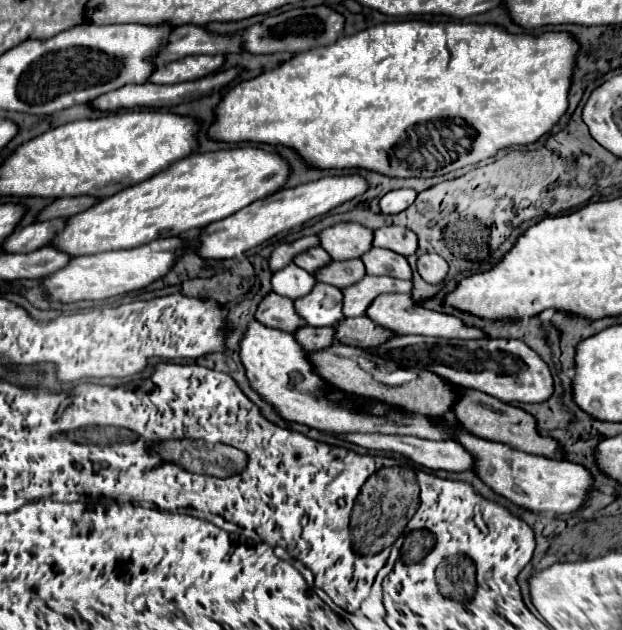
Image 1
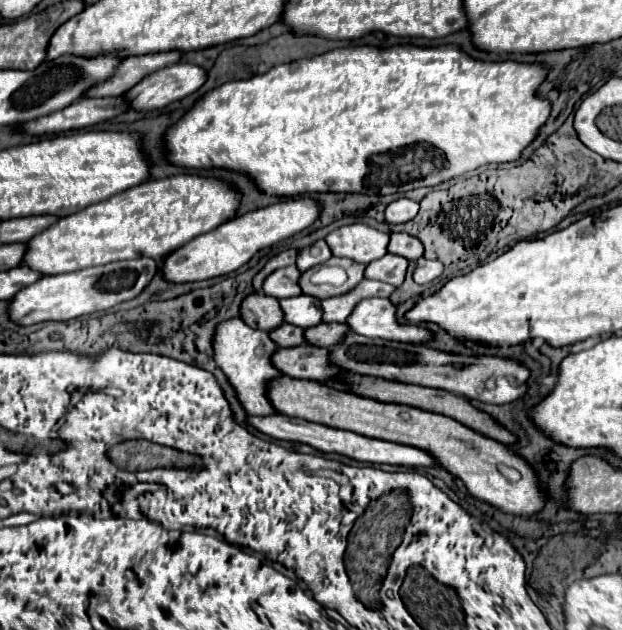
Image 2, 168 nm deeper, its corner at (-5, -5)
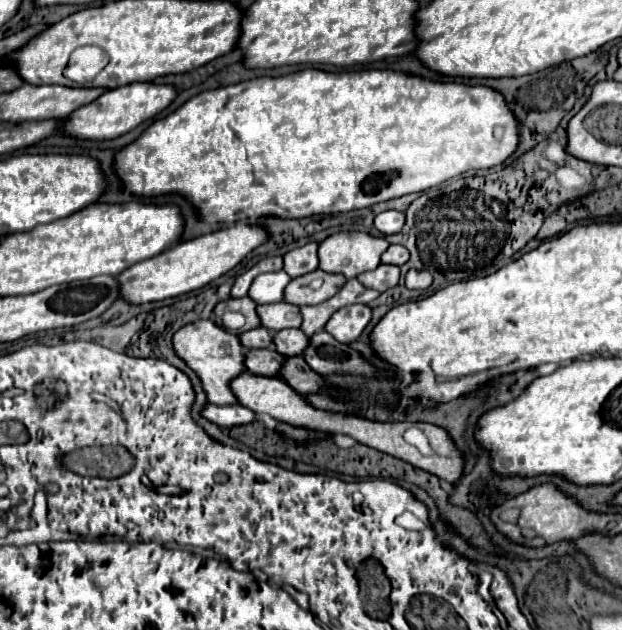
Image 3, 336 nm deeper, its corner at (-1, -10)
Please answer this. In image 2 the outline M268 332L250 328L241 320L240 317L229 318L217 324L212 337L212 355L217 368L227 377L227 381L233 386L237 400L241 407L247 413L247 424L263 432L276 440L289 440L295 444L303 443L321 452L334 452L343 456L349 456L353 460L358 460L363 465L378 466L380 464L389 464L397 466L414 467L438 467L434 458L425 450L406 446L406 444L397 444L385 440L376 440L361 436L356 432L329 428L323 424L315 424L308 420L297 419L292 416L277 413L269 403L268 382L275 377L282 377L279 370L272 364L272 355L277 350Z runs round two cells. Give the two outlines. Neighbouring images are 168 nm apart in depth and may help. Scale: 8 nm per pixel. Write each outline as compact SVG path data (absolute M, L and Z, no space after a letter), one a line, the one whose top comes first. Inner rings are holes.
M240 317L223 320L215 327L212 337L213 360L233 386L237 400L247 415L265 416L276 412L269 403L268 382L282 377L272 364L272 355L277 348L268 332L250 328Z
M273 413L271 415L247 415L247 424L253 428L263 432L271 438L276 440L289 440L295 444L303 443L321 452L334 452L343 456L349 456L353 460L358 460L363 465L378 466L380 464L389 464L397 466L414 467L438 467L434 458L431 457L425 450L415 448L413 446L406 446L406 444L397 444L395 442L388 442L385 440L376 440L376 438L369 438L361 436L356 432L339 430L337 428L329 428L323 424L315 424L308 422L308 420L297 419L292 416L285 416L281 413Z

